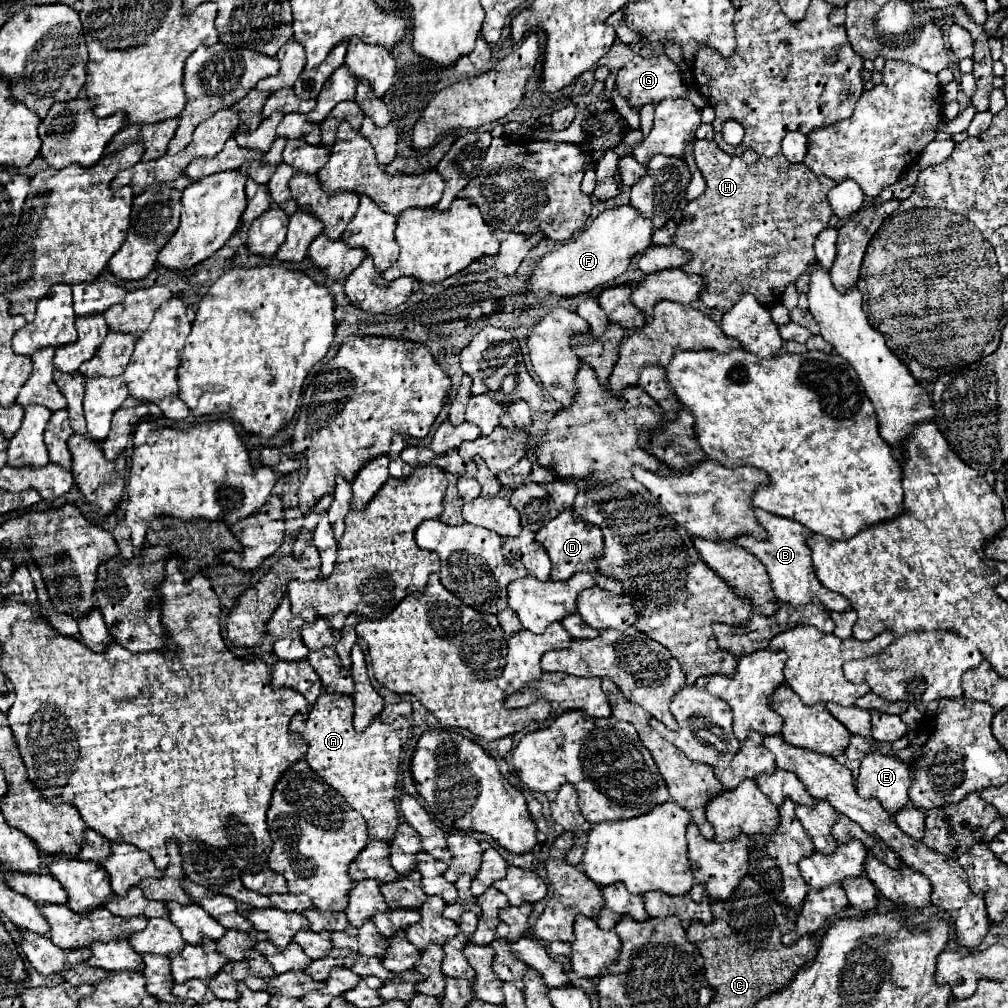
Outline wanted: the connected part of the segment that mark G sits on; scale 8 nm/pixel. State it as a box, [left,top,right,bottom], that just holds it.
[617,54,707,108]

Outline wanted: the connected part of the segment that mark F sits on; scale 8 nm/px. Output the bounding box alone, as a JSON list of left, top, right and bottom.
[529,206,653,296]

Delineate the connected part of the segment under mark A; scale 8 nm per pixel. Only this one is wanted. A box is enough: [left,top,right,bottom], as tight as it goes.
[293,692,409,840]

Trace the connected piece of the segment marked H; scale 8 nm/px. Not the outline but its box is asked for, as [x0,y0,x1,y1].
[673,140,835,312]

